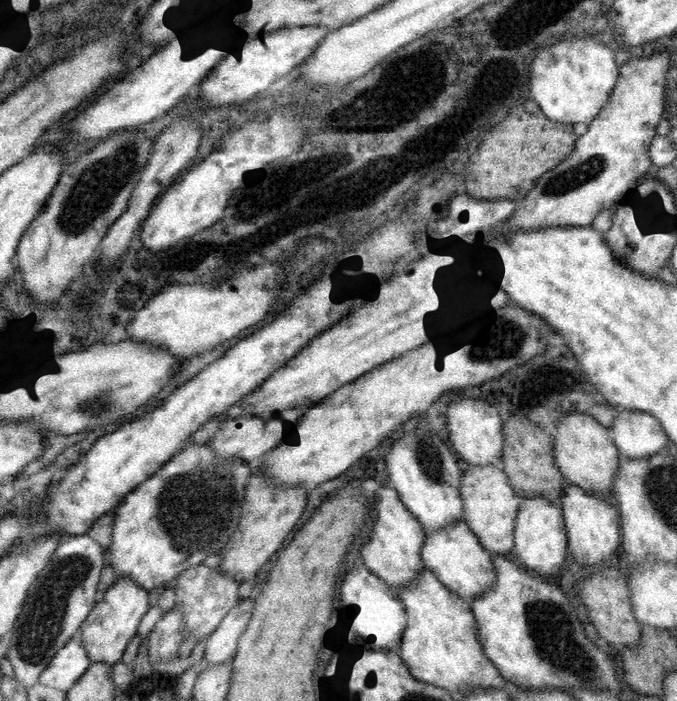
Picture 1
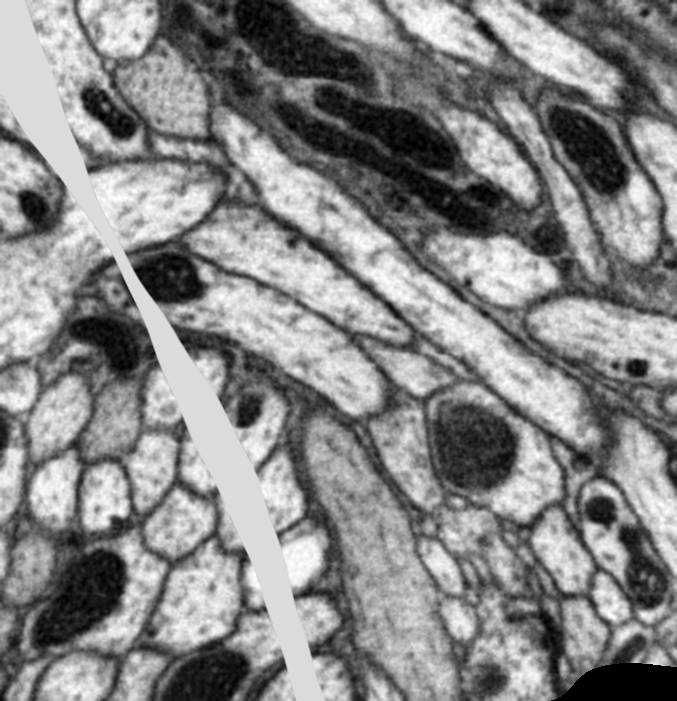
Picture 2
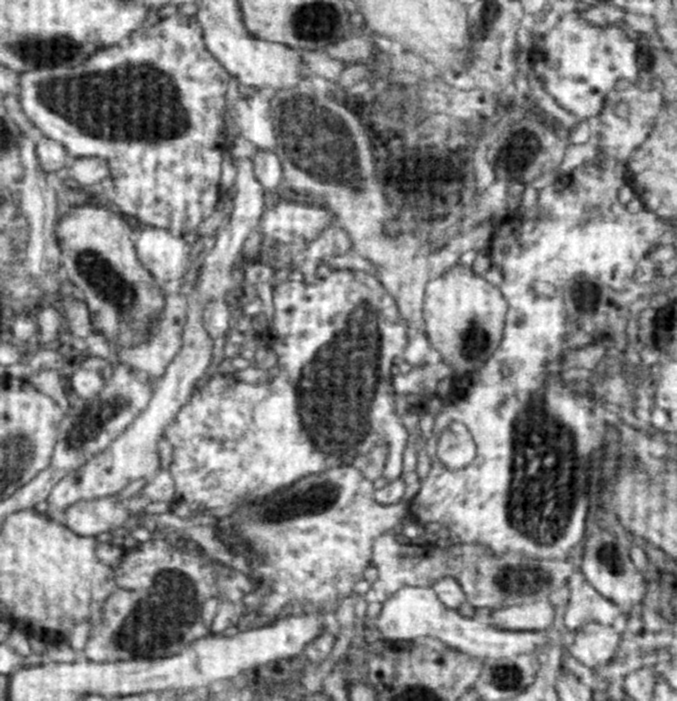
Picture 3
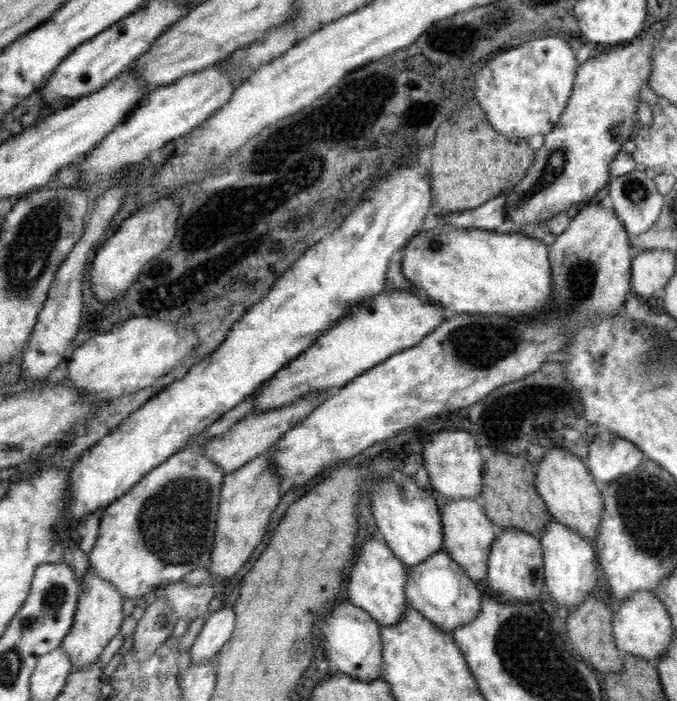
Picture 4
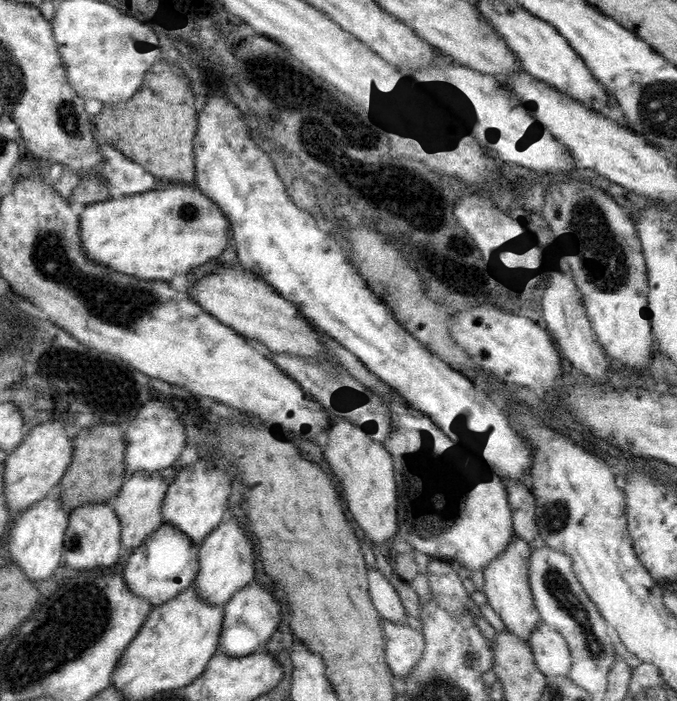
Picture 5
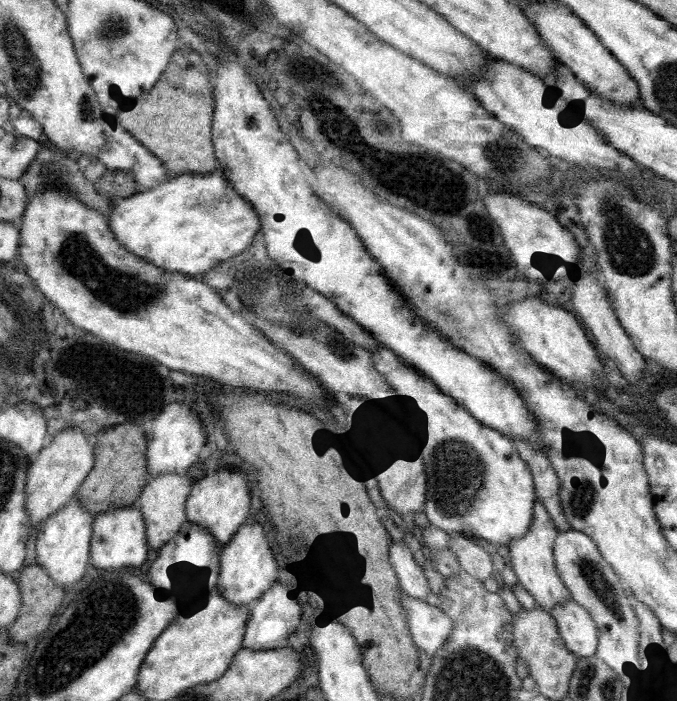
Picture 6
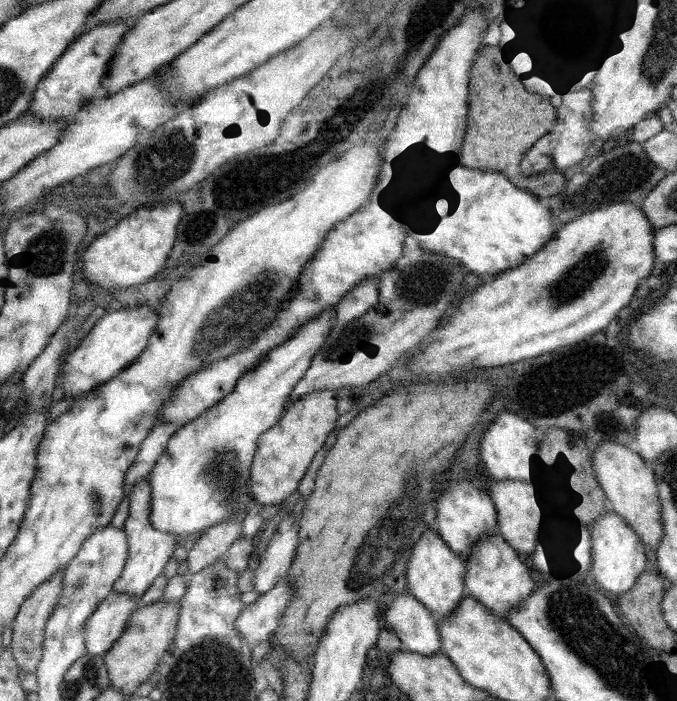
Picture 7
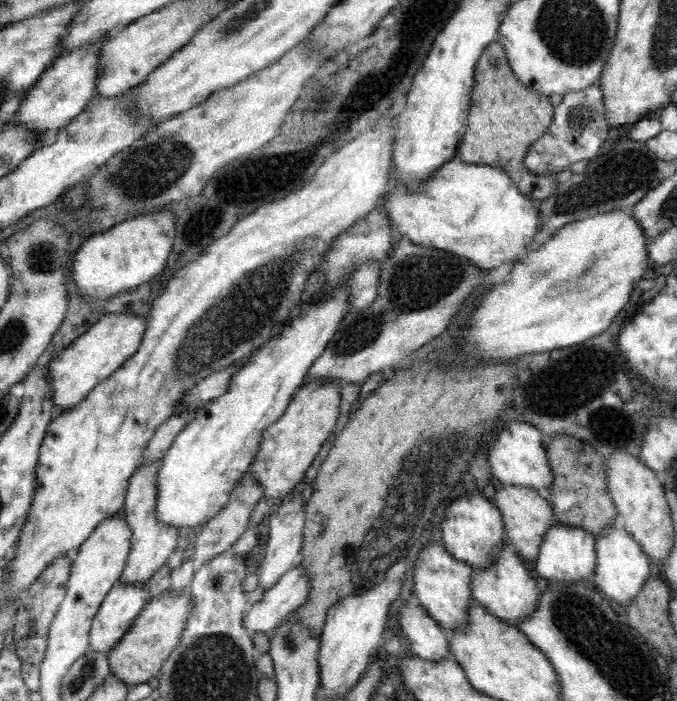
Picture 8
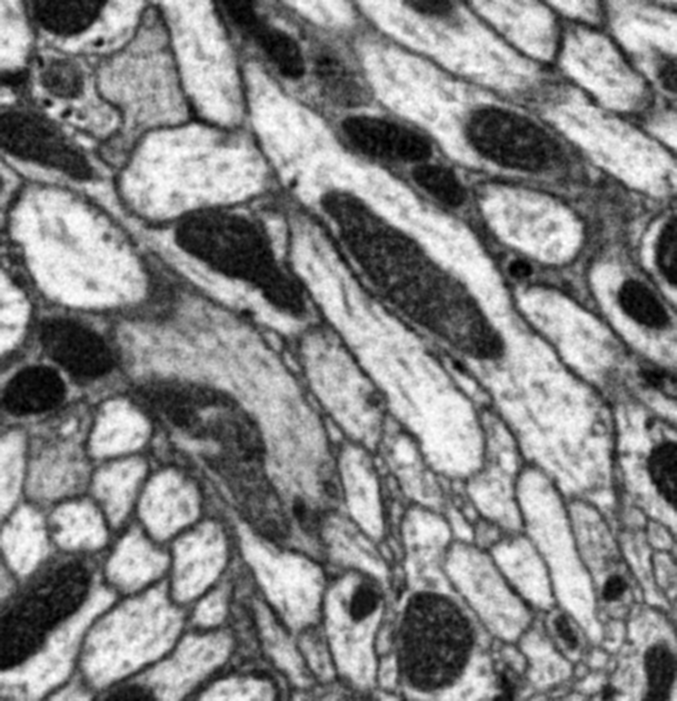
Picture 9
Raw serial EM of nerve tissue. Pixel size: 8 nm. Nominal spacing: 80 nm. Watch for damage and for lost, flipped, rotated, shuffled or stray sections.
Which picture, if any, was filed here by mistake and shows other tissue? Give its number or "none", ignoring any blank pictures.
3

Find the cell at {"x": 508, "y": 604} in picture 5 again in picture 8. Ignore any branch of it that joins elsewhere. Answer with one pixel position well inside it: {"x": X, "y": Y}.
{"x": 154, "y": 543}

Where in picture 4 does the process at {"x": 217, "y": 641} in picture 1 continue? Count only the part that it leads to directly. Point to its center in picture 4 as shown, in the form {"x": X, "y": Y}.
{"x": 220, "y": 628}

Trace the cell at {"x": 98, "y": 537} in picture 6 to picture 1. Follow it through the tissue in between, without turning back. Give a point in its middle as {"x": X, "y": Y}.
{"x": 539, "y": 542}

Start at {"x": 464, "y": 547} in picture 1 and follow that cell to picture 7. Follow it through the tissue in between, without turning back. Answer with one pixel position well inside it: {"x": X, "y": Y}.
{"x": 495, "y": 578}

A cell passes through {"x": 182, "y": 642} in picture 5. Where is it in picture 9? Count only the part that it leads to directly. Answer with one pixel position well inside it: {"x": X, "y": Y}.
{"x": 140, "y": 630}

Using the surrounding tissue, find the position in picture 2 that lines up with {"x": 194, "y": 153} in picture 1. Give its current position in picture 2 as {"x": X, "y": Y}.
{"x": 482, "y": 100}

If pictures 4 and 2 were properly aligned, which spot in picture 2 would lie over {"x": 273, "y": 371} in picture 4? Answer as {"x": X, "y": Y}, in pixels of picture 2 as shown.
{"x": 372, "y": 291}

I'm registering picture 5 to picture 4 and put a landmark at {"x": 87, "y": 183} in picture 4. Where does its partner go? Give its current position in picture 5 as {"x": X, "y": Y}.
{"x": 539, "y": 164}

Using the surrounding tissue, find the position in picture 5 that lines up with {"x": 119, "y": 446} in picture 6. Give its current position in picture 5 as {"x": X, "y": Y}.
{"x": 91, "y": 451}

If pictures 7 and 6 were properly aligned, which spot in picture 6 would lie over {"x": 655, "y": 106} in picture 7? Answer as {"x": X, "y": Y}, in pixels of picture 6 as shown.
{"x": 21, "y": 106}

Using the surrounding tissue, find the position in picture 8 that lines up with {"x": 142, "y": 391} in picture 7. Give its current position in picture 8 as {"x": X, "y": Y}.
{"x": 142, "y": 391}

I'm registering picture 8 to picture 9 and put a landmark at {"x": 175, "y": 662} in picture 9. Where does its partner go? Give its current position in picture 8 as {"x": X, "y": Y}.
{"x": 473, "y": 698}

